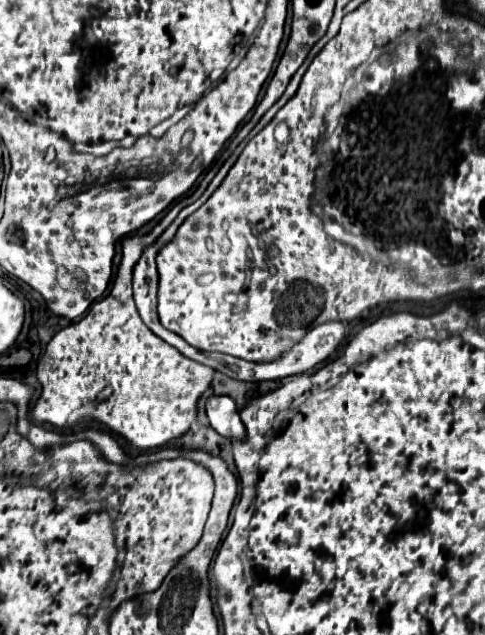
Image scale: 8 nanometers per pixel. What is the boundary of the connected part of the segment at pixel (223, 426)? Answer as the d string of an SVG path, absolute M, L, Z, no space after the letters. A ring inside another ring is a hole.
M213 395L207 399L207 417L211 427L229 439L243 439L245 437L245 425L239 417L237 405L227 395Z

